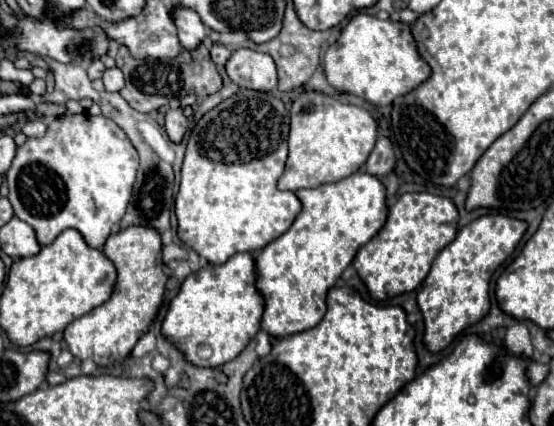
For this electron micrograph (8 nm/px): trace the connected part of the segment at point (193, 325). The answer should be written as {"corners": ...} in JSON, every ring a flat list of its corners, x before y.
{"corners":[[236,253,222,265,208,265,192,275,172,299,162,333,194,365,220,367,232,361,260,331,264,315,264,295,256,287,258,273,252,253]]}

